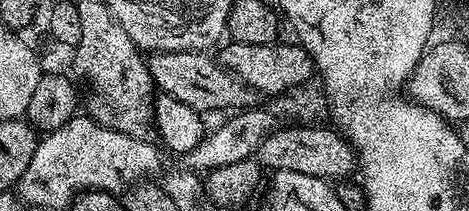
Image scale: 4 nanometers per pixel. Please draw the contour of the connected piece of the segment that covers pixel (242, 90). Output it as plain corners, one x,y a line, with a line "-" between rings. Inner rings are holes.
175,51
174,53
155,53
148,58
149,74
153,77
153,84
161,93
171,95
179,99
179,103
187,103
187,107
196,109
202,115
208,115
212,109
229,109
228,111
240,111
252,109
258,104
259,94
243,79
236,77
230,69
226,69
220,60
209,58
210,54
205,51

